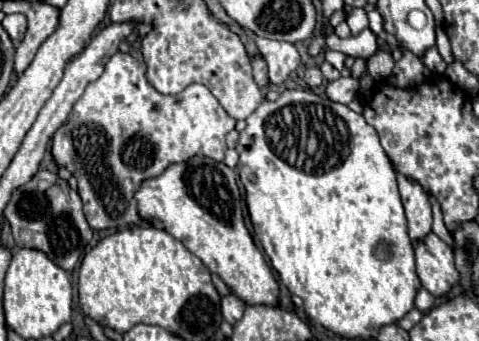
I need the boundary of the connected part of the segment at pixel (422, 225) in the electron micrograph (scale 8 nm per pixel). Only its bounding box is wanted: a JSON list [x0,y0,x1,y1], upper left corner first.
[397,174,433,244]

